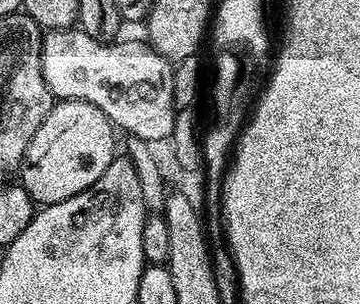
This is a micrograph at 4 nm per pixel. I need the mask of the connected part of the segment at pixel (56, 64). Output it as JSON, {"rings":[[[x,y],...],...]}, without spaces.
{"rings":[[[64,27],[58,31],[45,31],[41,40],[43,81],[51,89],[54,100],[82,99],[103,112],[118,132],[134,135],[145,143],[170,137],[175,125],[177,110],[172,99],[174,64],[162,57],[147,41],[137,39],[102,41],[85,31]]]}

